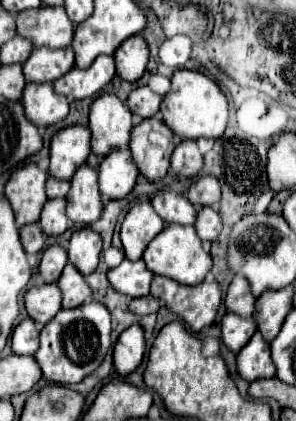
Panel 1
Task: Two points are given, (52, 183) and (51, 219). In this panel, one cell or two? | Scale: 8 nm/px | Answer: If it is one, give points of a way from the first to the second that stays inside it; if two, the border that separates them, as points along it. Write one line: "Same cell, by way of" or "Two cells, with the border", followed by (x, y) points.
Two cells, with the border (49, 199), (66, 199)

